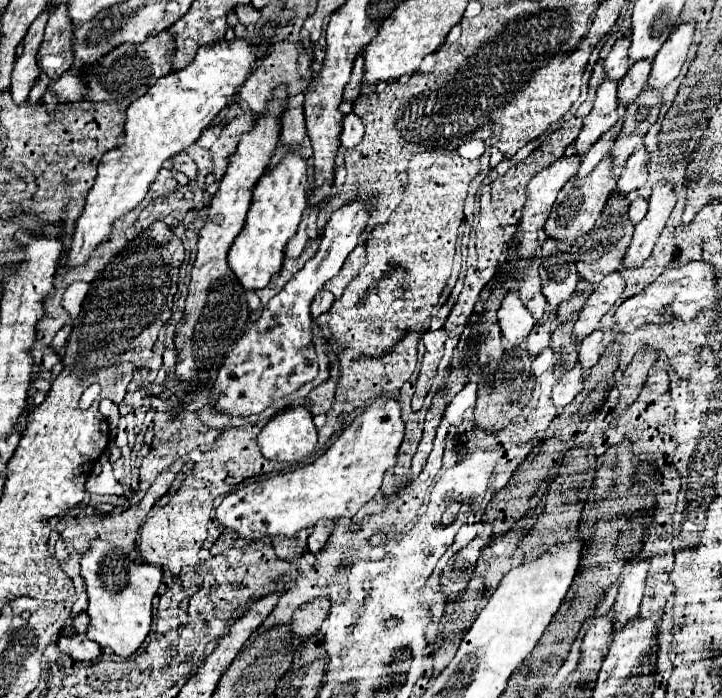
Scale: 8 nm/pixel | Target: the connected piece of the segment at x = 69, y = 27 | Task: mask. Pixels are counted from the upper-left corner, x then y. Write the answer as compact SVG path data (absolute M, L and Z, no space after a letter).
M61 4L49 16L49 22L45 26L45 36L43 36L37 60L41 60L45 54L63 56L65 58L65 70L67 70L73 64L73 54L71 54L73 30L75 30L75 26L69 22L65 6Z

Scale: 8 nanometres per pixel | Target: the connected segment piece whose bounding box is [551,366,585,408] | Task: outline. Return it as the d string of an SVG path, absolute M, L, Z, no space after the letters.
M575 366L571 372L567 372L555 386L553 386L553 396L551 396L551 400L553 400L553 404L557 406L557 408L563 408L563 406L567 406L579 392L581 392L581 382L583 382L583 378L585 378L585 374L579 370L579 366Z

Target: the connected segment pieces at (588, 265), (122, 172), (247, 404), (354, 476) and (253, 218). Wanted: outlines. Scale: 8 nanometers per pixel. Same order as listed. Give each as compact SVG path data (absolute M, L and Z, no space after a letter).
M615 214L615 216L599 216L597 222L593 224L593 228L575 240L575 244L571 246L573 252L573 260L577 264L577 272L581 276L581 280L585 282L601 282L605 276L609 276L611 272L615 272L623 260L623 254L631 242L631 234L633 234L633 224L629 222L627 214Z
M235 40L231 46L219 42L209 48L199 48L195 60L187 68L163 76L145 96L131 102L127 108L123 144L103 154L95 184L77 218L73 244L65 262L67 270L83 266L93 250L111 234L113 222L141 204L163 164L171 156L187 150L201 136L203 128L209 126L211 118L217 116L223 106L237 100L237 88L257 66L257 60L259 54L253 42Z
M359 202L343 206L329 218L315 256L309 258L305 266L283 286L283 290L267 302L259 320L245 328L229 356L225 356L209 394L215 412L227 416L261 414L275 400L289 396L317 376L319 364L313 346L315 322L309 308L313 298L323 290L323 284L341 270L345 258L351 254L349 248L357 246L367 218L369 212Z
M377 398L313 464L245 484L223 498L217 508L217 520L241 540L261 542L275 536L293 538L303 528L315 526L317 520L333 520L341 516L351 518L377 494L385 470L395 466L395 454L403 434L405 426L397 400Z
M287 154L279 166L263 174L253 190L251 208L239 236L235 238L227 262L245 290L259 290L269 284L271 276L281 270L287 242L295 236L303 210L307 208L307 164L299 154Z

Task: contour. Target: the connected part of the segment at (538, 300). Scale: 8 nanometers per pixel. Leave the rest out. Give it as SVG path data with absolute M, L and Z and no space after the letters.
M539 294L539 296L535 296L529 304L527 304L527 308L529 308L529 312L531 312L531 316L533 318L541 318L543 316L543 308L545 308L545 298L543 298L543 294Z

